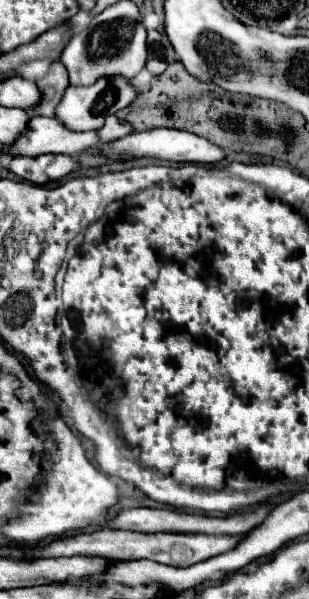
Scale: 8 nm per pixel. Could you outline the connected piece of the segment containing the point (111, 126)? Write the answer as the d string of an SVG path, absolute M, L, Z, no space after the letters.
M110 116L110 118L106 118L106 124L98 130L98 134L100 134L100 142L104 144L104 142L112 142L112 140L124 138L124 136L128 136L132 130L134 130L134 128L130 126L130 122L120 120L120 118L116 118L116 116Z

